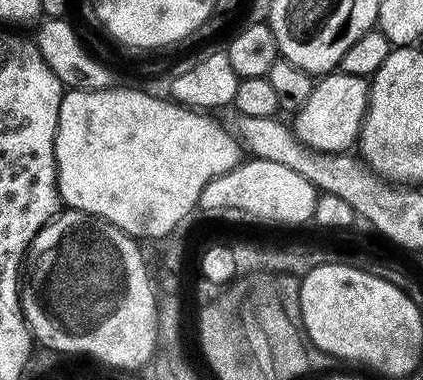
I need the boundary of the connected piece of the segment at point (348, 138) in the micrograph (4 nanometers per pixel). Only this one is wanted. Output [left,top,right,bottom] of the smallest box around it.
[294,70,370,153]

